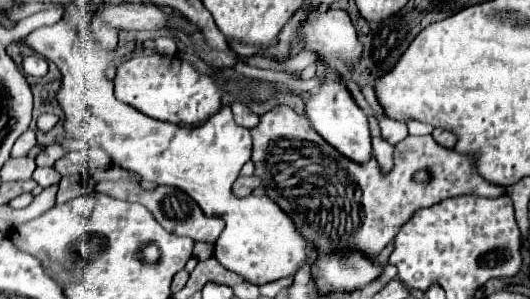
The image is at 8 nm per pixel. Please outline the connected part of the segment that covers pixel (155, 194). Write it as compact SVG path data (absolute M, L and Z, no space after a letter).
M118 180L118 182L100 182L100 184L96 184L96 188L100 192L106 192L106 194L114 196L114 198L144 204L154 214L154 218L160 222L160 226L164 230L168 230L168 232L172 232L176 236L190 236L196 242L216 242L220 232L226 226L224 218L220 218L220 216L210 216L208 218L186 192L182 192L178 188L172 188L172 186L158 186L154 190L142 190L132 180Z

